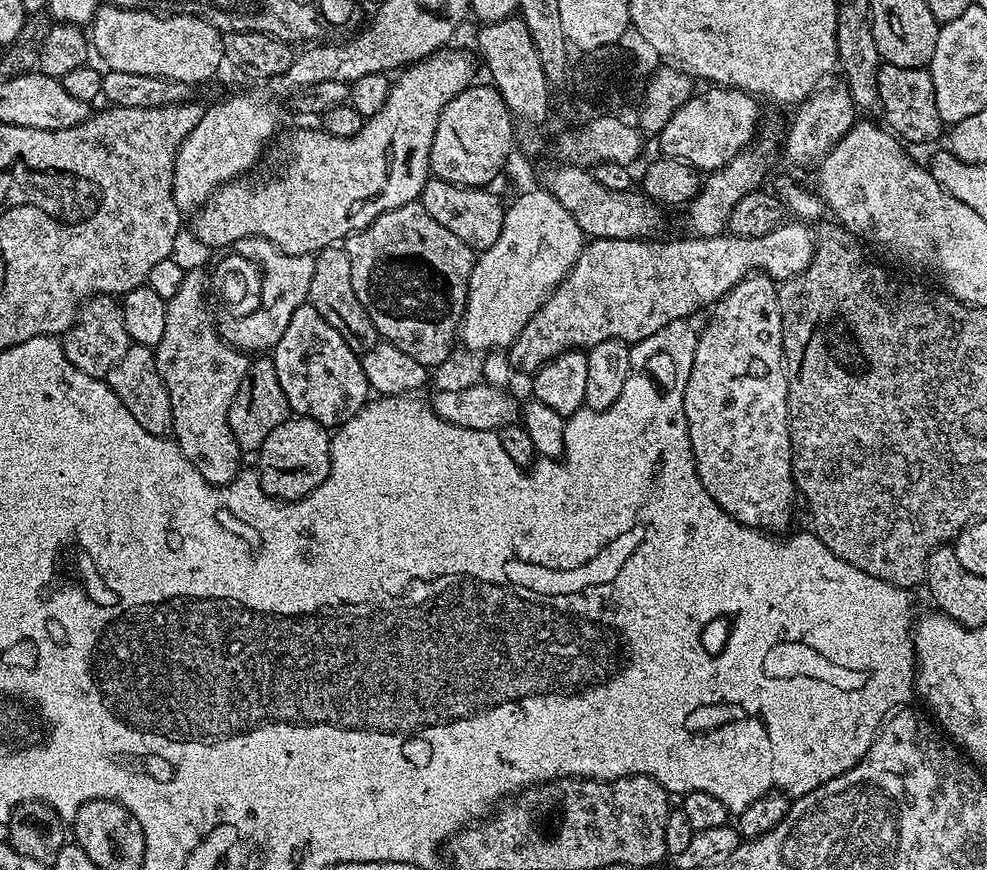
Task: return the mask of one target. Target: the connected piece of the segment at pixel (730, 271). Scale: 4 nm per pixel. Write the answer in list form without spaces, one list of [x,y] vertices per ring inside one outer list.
[[[786,222],[778,230],[770,230],[762,238],[742,238],[731,234],[702,236],[692,240],[658,240],[659,238],[636,240],[589,239],[580,256],[572,264],[566,279],[552,291],[546,302],[526,322],[522,334],[507,349],[509,362],[517,373],[536,373],[542,365],[558,354],[573,350],[587,350],[598,346],[598,342],[623,340],[631,346],[637,340],[658,334],[662,326],[675,320],[691,317],[699,308],[707,309],[722,299],[740,280],[753,274],[763,274],[777,282],[783,282],[802,274],[810,266],[816,249],[814,232],[807,223]]]

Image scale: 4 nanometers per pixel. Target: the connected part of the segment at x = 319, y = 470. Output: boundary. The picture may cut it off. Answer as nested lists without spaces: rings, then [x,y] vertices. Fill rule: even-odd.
[[[293,415],[270,430],[266,442],[258,450],[260,456],[260,485],[268,496],[275,500],[301,500],[314,489],[322,486],[330,474],[332,442],[329,429],[305,416]]]

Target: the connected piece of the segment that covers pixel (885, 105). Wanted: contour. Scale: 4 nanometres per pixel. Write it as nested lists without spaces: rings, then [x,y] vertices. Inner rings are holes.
[[[881,63],[877,82],[879,111],[884,111],[883,123],[905,145],[932,144],[946,132],[944,119],[938,114],[938,102],[934,102],[934,82],[928,68],[907,68]]]

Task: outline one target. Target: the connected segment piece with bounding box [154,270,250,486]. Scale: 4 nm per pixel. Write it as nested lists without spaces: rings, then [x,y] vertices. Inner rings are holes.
[[[192,270],[185,271],[182,278],[182,286],[178,286],[178,294],[174,294],[174,298],[166,301],[168,309],[166,310],[166,330],[162,333],[162,342],[158,342],[155,348],[156,365],[158,366],[158,374],[162,378],[162,382],[166,386],[166,390],[170,394],[170,410],[172,411],[172,431],[171,435],[174,437],[176,444],[182,450],[182,454],[194,466],[194,470],[198,470],[198,474],[202,474],[202,478],[206,478],[208,484],[222,485],[228,484],[235,480],[242,471],[240,465],[240,456],[242,457],[242,450],[238,446],[238,442],[234,438],[234,434],[230,430],[230,422],[228,415],[230,414],[230,402],[234,402],[234,394],[238,394],[238,386],[242,382],[242,374],[246,374],[250,360],[241,349],[235,348],[233,344],[228,343],[223,335],[212,325],[212,316],[208,313],[208,304],[204,301],[204,280],[206,284],[206,276],[200,272],[192,272]]]

